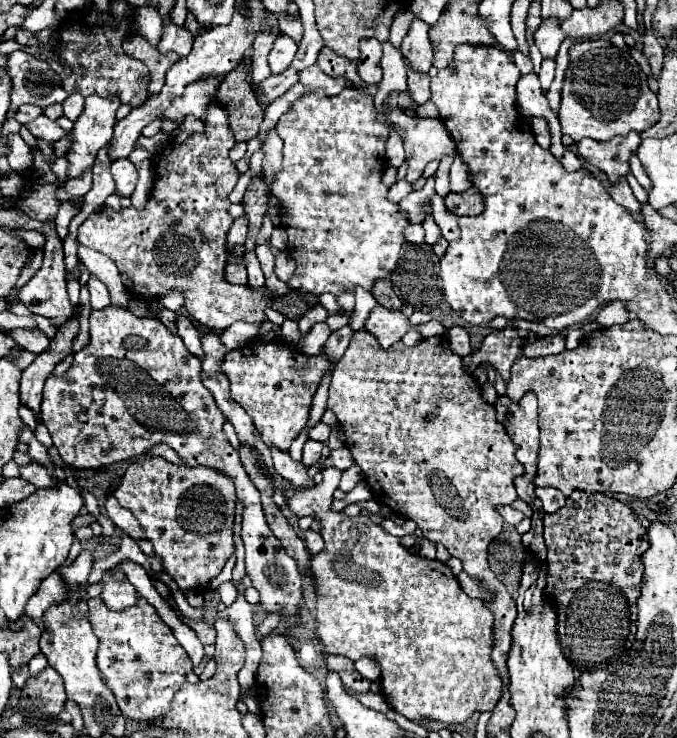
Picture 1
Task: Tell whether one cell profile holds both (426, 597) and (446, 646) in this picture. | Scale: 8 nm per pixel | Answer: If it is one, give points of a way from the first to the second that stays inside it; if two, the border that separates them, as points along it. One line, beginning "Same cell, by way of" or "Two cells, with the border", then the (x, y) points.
Same cell, by way of (428, 625), (434, 640)

